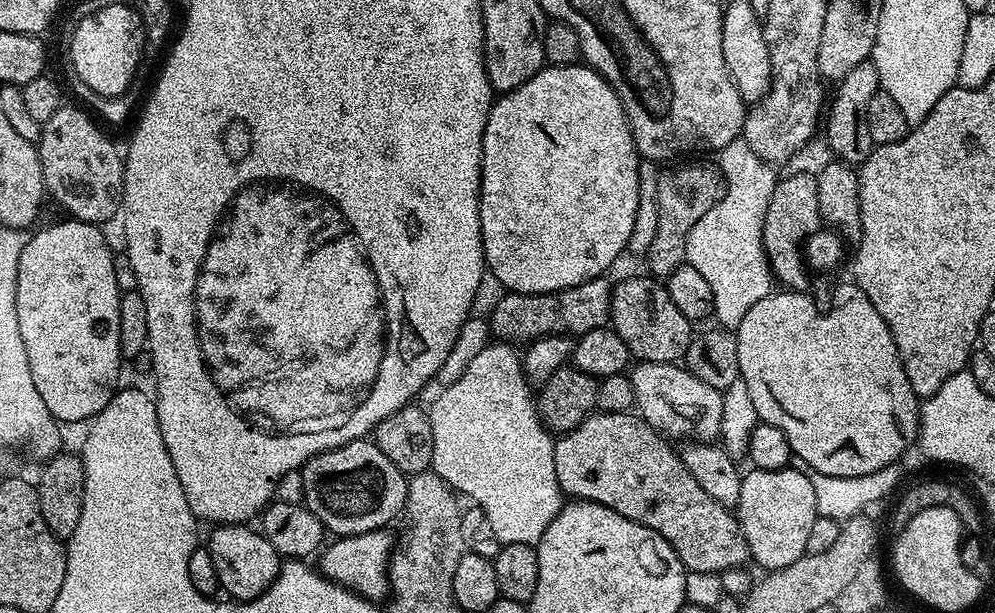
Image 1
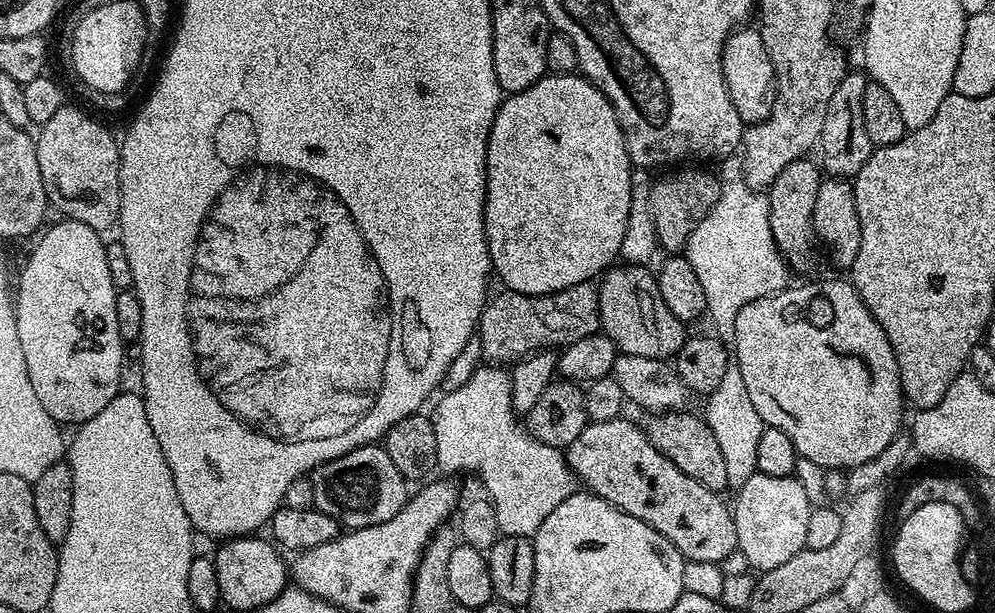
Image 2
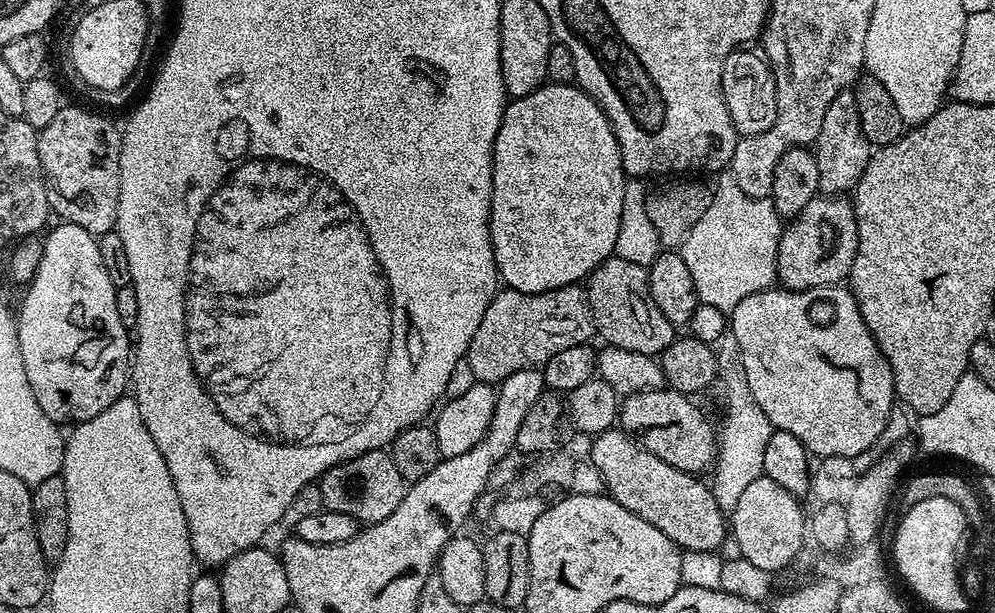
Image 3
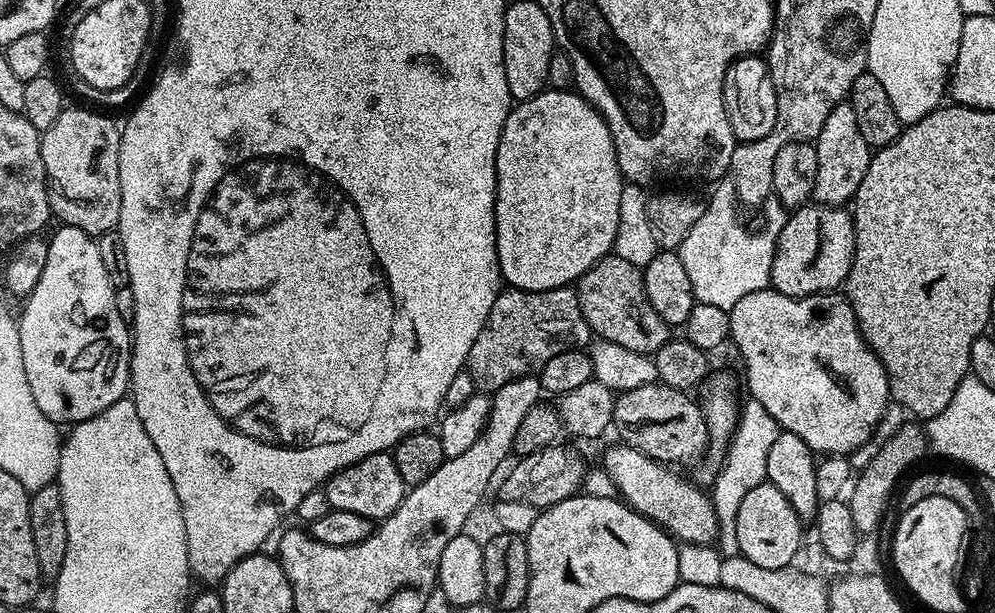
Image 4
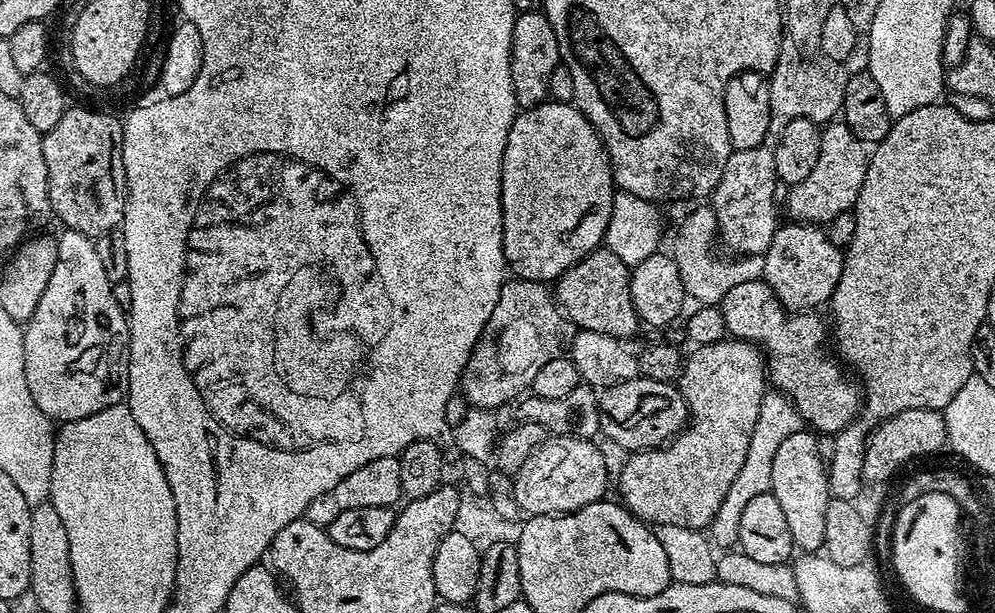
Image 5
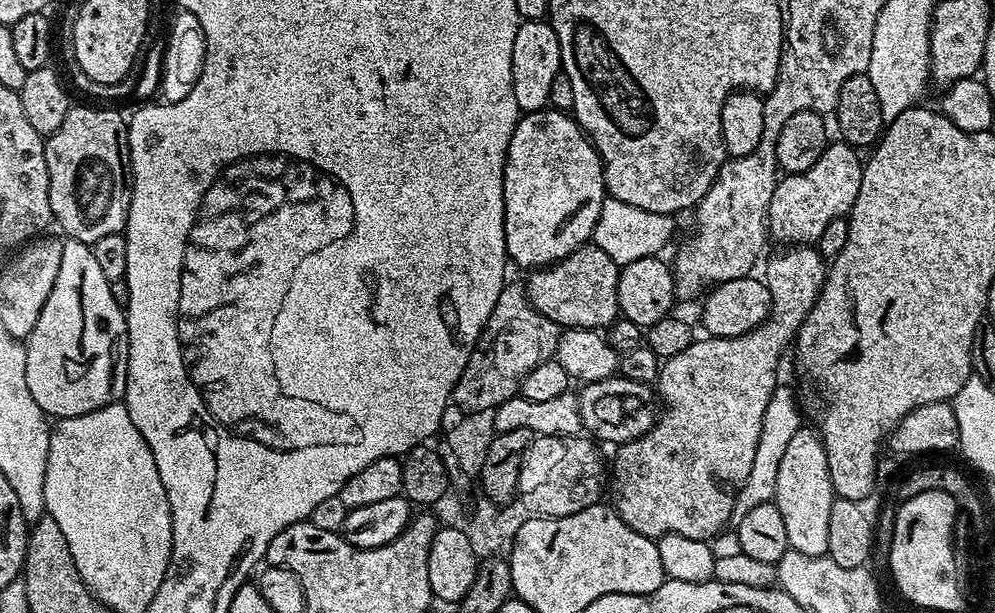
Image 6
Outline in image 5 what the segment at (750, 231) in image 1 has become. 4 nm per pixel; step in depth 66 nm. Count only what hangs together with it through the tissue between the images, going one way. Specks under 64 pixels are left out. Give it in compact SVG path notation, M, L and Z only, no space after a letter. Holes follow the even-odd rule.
M696 206L692 213L680 224L676 237L672 240L670 254L678 262L678 270L682 274L684 291L697 301L697 305L719 305L724 295L741 282L759 280L762 276L762 264L756 258L728 258L732 260L716 260L712 247L718 244L718 216L711 207Z

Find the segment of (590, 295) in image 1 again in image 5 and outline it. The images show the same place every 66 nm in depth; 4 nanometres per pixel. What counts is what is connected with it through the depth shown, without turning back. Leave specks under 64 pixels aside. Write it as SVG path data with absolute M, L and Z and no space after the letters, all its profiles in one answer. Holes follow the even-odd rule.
M505 279L502 294L498 294L498 306L490 313L490 322L486 322L460 376L459 394L473 408L499 410L503 404L511 405L531 386L534 374L538 374L546 362L565 355L568 331L566 317L547 283Z

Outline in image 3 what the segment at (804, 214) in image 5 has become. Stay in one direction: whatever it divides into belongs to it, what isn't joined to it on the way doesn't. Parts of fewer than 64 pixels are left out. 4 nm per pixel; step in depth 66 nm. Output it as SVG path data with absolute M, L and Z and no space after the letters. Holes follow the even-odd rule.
M842 91L838 98L834 98L834 102L830 102L830 110L826 110L826 118L822 118L822 130L814 141L814 151L820 171L820 192L826 196L839 197L851 193L862 178L874 151L866 134L862 134L855 91Z

